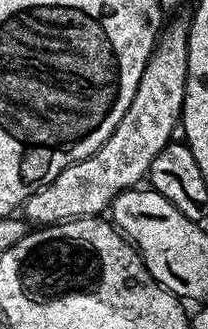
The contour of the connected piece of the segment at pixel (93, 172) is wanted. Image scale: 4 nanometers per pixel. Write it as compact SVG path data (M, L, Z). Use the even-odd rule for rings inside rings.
M187 18L176 19L160 33L156 40L156 47L146 61L146 69L142 69L142 81L138 81L138 89L134 93L134 101L130 101L130 109L126 109L122 121L106 137L106 141L90 157L62 169L54 181L38 189L24 203L22 215L29 224L51 225L65 223L71 219L87 219L99 216L111 208L113 201L123 191L139 188L147 180L150 165L154 165L154 157L162 153L162 149L173 142L178 124L184 114L184 98L186 97L186 77L188 76L188 29L190 23Z

